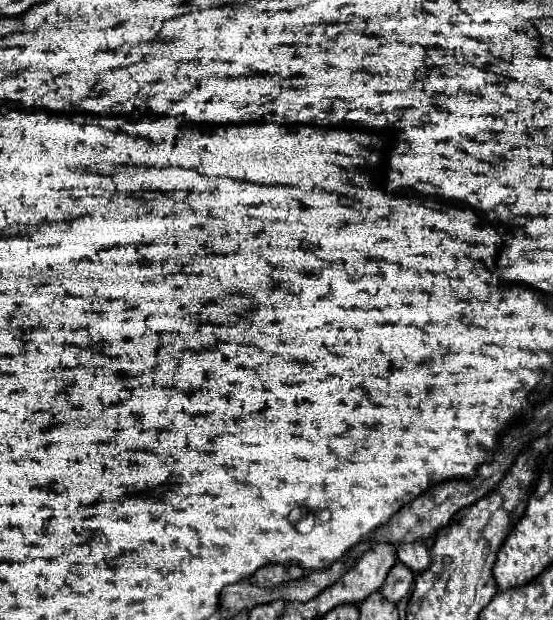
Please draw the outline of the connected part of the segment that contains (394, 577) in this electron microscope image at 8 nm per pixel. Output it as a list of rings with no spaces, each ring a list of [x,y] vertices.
[[[395,563],[393,569],[389,571],[383,587],[381,587],[381,593],[383,597],[387,597],[391,603],[399,603],[401,597],[405,597],[411,589],[411,583],[413,583],[413,573],[411,569],[407,569],[403,563]]]

